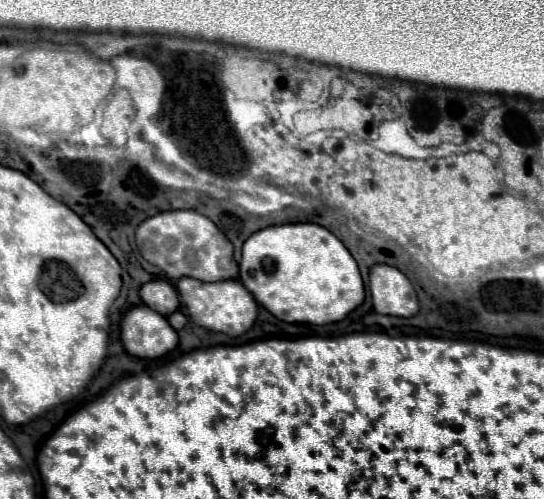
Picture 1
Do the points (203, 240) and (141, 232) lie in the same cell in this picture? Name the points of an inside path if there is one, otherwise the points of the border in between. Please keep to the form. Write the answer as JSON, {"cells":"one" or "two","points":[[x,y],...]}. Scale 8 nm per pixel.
{"cells":"one","points":[[172,242]]}

